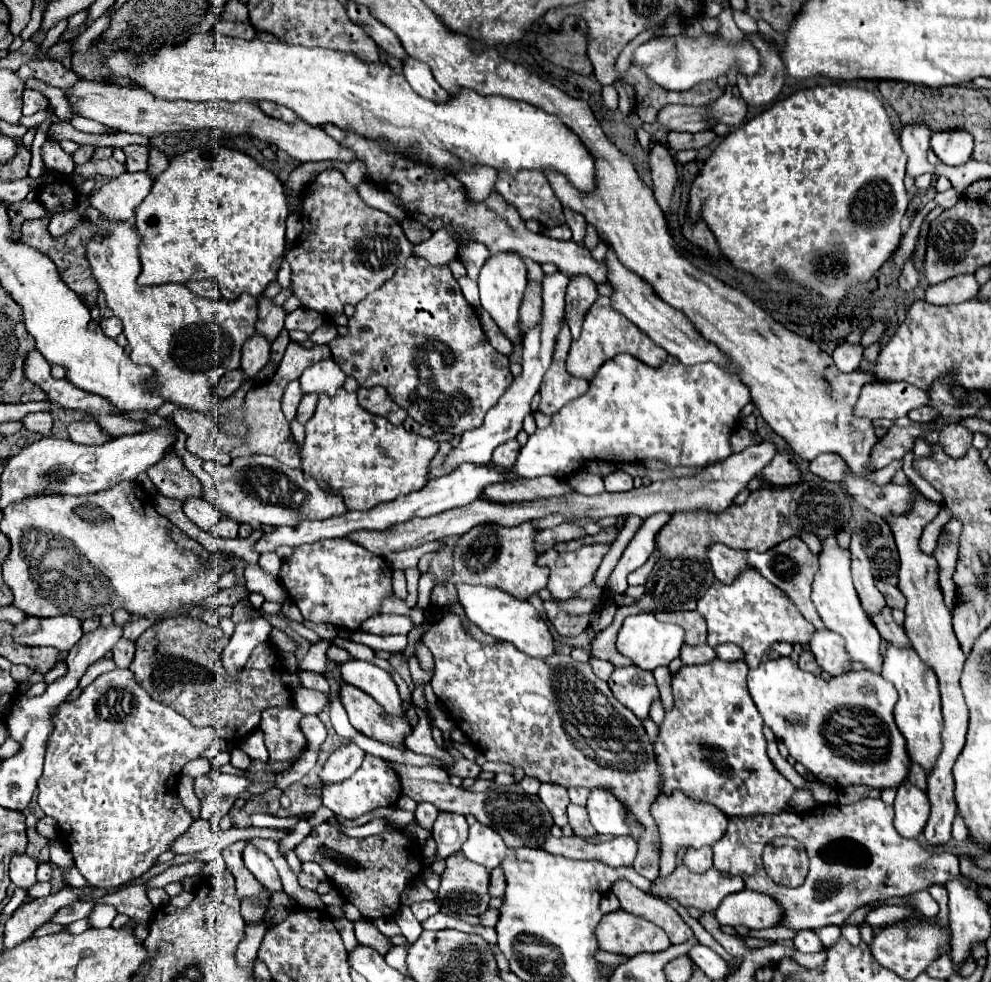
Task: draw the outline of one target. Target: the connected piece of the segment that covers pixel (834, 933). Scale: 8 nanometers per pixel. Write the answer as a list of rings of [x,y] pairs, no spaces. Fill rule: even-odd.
[[[827,926],[827,928],[817,928],[817,930],[813,930],[819,938],[821,938],[821,942],[823,944],[827,944],[827,946],[831,946],[831,940],[835,940],[835,938],[839,938],[841,936],[841,928],[839,926]]]

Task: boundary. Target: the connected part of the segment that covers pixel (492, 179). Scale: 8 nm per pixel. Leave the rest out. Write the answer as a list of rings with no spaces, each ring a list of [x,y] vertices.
[[[485,166],[485,168],[479,168],[479,170],[461,172],[461,174],[457,174],[457,178],[465,186],[467,200],[471,200],[471,202],[483,202],[495,190],[497,172],[493,168]]]

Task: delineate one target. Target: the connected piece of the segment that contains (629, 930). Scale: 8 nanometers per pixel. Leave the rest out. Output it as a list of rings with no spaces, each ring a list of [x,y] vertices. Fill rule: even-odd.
[[[623,910],[605,914],[595,934],[603,950],[625,956],[635,956],[639,952],[663,952],[671,946],[663,928]]]

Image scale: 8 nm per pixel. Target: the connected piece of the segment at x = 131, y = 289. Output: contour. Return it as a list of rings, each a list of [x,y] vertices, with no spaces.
[[[87,208],[85,218],[87,224],[95,226],[95,236],[87,242],[87,260],[93,270],[93,276],[105,294],[107,306],[113,314],[123,322],[123,334],[131,346],[131,360],[135,364],[151,366],[155,372],[151,376],[151,388],[163,396],[165,402],[195,408],[203,414],[213,414],[215,406],[221,402],[213,394],[213,386],[217,380],[235,368],[239,368],[241,346],[255,332],[257,320],[257,300],[253,296],[239,296],[237,300],[207,300],[189,292],[185,284],[165,284],[165,286],[141,286],[137,284],[139,276],[139,232],[135,232],[135,224],[129,220],[107,220],[95,208]]]

